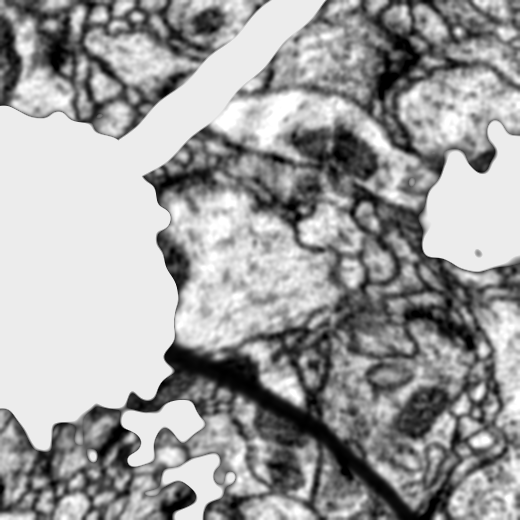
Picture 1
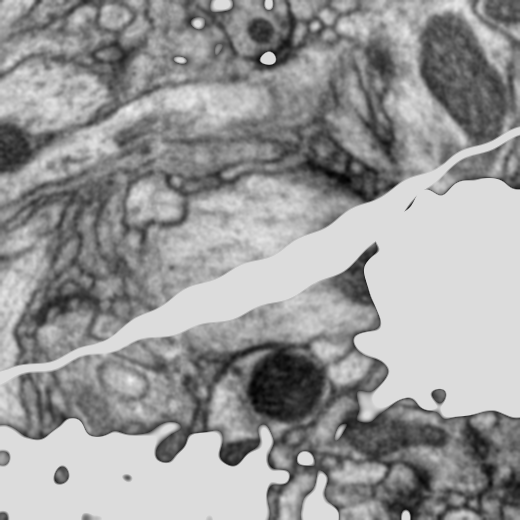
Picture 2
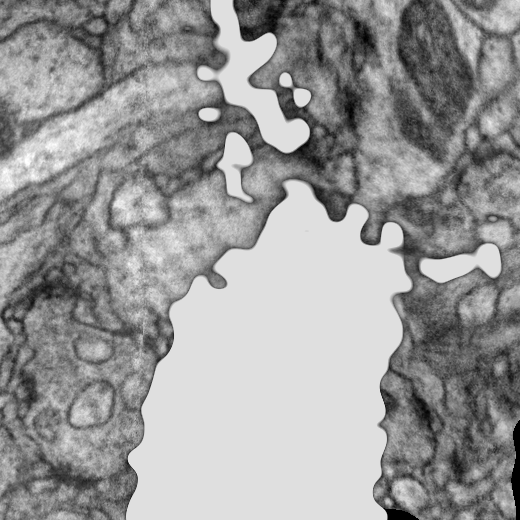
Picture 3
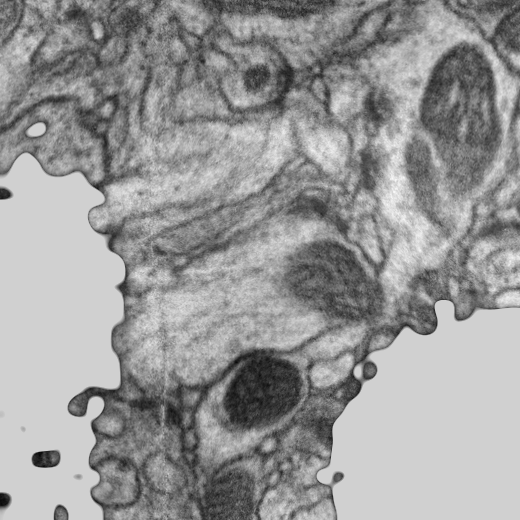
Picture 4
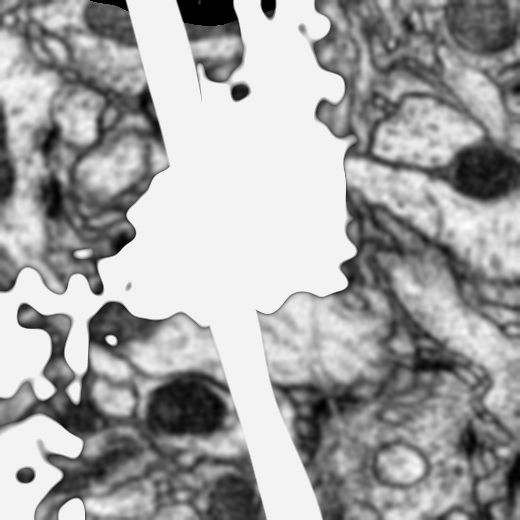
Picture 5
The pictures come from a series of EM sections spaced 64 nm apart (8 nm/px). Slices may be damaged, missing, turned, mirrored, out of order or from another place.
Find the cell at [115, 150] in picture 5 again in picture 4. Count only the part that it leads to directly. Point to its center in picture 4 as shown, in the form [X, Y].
[324, 143]

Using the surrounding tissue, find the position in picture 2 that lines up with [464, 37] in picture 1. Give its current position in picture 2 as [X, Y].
[47, 35]

